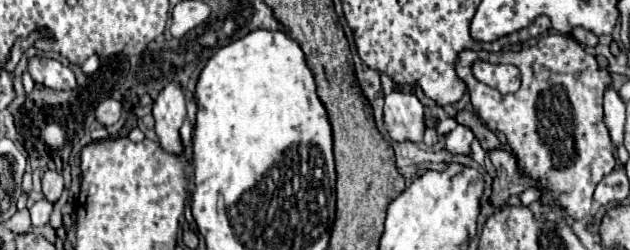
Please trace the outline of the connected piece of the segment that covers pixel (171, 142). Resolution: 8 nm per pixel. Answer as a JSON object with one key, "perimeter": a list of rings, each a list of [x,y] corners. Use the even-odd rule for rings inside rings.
{"perimeter":[[[170,83],[164,87],[154,101],[152,115],[156,119],[156,135],[158,143],[166,153],[182,155],[182,139],[180,127],[186,117],[186,101],[178,83]]]}

